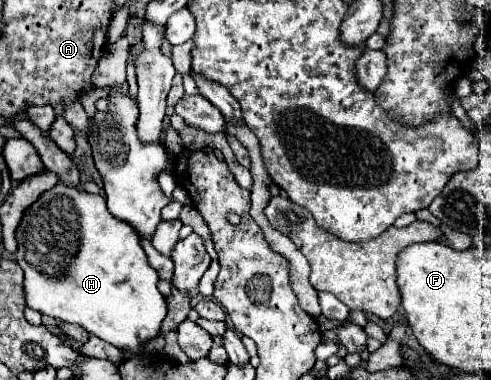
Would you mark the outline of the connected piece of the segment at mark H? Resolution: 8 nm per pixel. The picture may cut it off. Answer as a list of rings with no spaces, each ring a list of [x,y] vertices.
[[[56,184],[26,210],[16,232],[16,240],[16,262],[24,270],[24,298],[28,308],[64,324],[82,326],[88,334],[120,348],[122,352],[132,352],[138,358],[152,358],[144,346],[160,336],[162,320],[168,314],[166,300],[156,286],[158,272],[148,264],[136,228],[114,218],[102,196],[88,194],[66,184]]]

